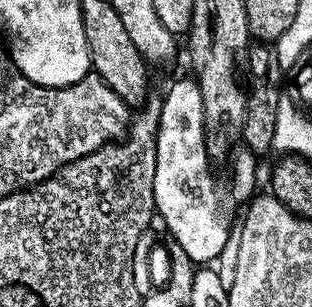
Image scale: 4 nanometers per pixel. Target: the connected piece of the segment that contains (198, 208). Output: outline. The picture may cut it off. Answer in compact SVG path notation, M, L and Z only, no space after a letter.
M178 80L162 96L162 113L156 142L156 178L154 206L170 231L170 240L188 254L196 266L217 261L232 240L230 216L218 189L218 180L210 169L212 157L206 149L204 102L198 81Z

